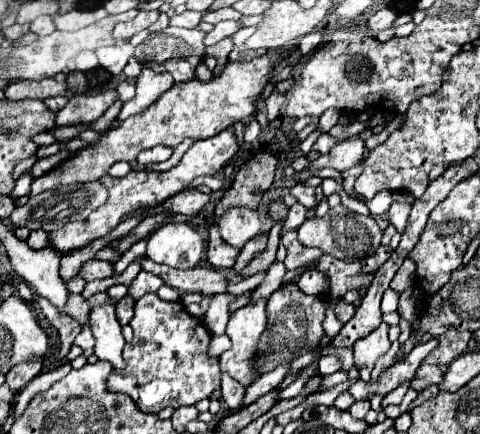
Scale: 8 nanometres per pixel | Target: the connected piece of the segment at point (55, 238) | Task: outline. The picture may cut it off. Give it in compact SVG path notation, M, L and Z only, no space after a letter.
M233 128L223 130L221 134L217 134L215 138L207 138L207 140L199 140L195 142L185 156L181 158L181 162L167 170L167 172L145 172L145 170L131 170L127 176L123 178L111 178L109 174L101 178L101 184L107 188L109 192L109 200L99 206L97 210L93 210L85 220L77 220L77 222L69 222L63 228L49 232L49 242L51 248L55 248L61 256L73 254L85 246L89 246L93 240L107 236L121 220L123 216L139 210L139 208L149 208L149 206L157 206L163 200L175 196L177 192L185 190L197 176L213 176L217 174L221 168L227 166L227 162L233 158L233 154L239 150Z

